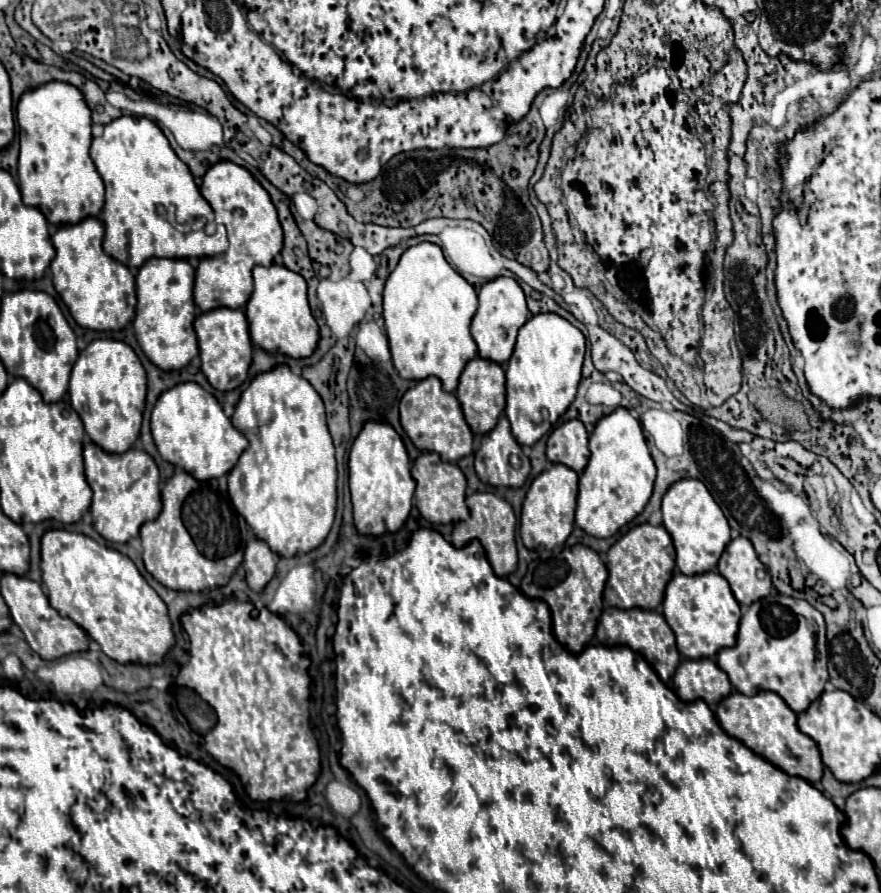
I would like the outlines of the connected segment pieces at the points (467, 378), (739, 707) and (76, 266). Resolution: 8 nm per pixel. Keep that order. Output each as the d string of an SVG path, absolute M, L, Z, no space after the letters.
M474 357L472 361L466 363L462 377L460 377L460 385L456 389L456 397L462 405L462 411L464 411L464 417L470 425L470 429L476 435L488 433L498 423L498 417L504 411L504 395L506 395L504 369L498 363L482 359L482 357Z
M732 691L726 699L722 699L716 705L716 717L720 727L730 737L744 743L748 749L752 749L756 755L770 761L780 771L792 777L802 777L808 783L820 781L822 761L820 761L820 751L816 743L798 729L796 713L774 691L760 691L752 697Z
M86 217L74 225L60 225L52 235L56 257L50 263L50 271L58 295L80 327L94 331L118 331L132 321L136 313L134 273L104 253L102 239L104 227L96 217Z

